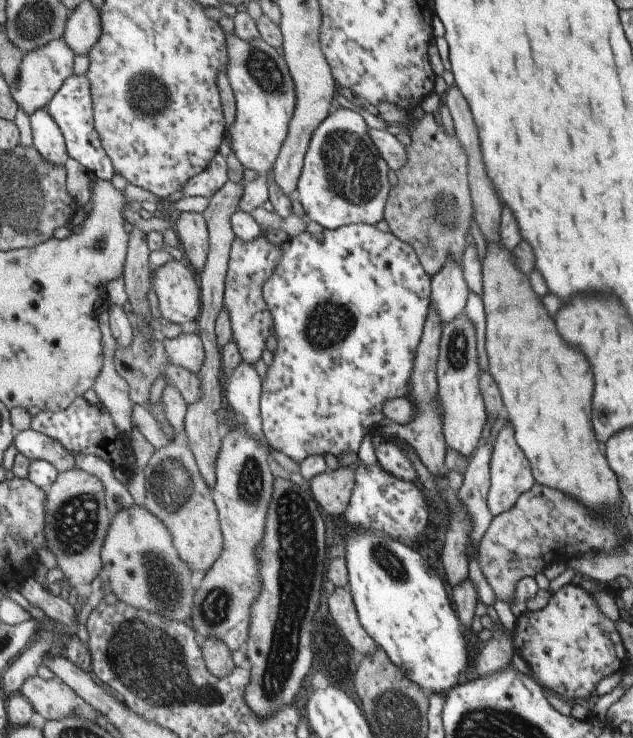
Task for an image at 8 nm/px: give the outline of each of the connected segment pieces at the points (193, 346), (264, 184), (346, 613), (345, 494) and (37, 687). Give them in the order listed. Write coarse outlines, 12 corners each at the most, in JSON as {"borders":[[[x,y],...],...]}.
{"borders":[[[193,329],[161,338],[167,360],[199,374],[205,358]],[[225,33],[235,100],[227,130],[245,183],[237,210],[268,199],[295,89],[261,37]],[[346,587],[334,588],[327,608],[355,652],[378,649],[363,630]],[[359,460],[309,480],[314,502],[327,514],[347,508]],[[31,676],[18,692],[43,720],[83,699],[57,677]]]}

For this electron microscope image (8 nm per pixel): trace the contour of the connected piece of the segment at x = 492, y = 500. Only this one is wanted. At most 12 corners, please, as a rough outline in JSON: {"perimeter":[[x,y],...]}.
{"perimeter":[[508,421],[493,440],[487,508],[493,517],[533,486]]}

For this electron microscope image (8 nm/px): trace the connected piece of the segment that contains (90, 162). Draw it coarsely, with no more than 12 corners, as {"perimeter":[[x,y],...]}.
{"perimeter":[[71,73],[45,110],[92,179],[114,170],[93,128],[89,83]]}

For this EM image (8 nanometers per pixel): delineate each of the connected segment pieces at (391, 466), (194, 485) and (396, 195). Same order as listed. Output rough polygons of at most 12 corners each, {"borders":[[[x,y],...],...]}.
{"borders":[[[390,437],[374,448],[377,464],[399,480],[417,482],[422,474]],[[169,441],[143,467],[144,506],[177,556],[206,572],[222,534],[191,448]],[[430,113],[409,126],[383,220],[432,276],[460,262],[468,158]]]}

